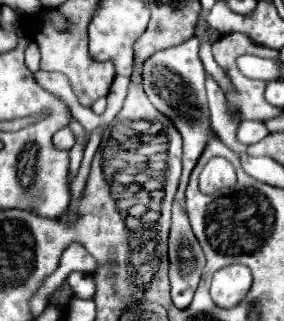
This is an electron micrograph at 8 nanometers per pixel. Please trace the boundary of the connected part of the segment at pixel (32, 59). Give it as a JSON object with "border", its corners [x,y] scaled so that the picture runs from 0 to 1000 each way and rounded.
{"border":[[[106,131],[106,137],[92,143],[92,206],[99,206],[113,224],[127,224],[127,218],[134,218],[134,187],[141,187],[134,143],[127,143],[127,131]]]}

